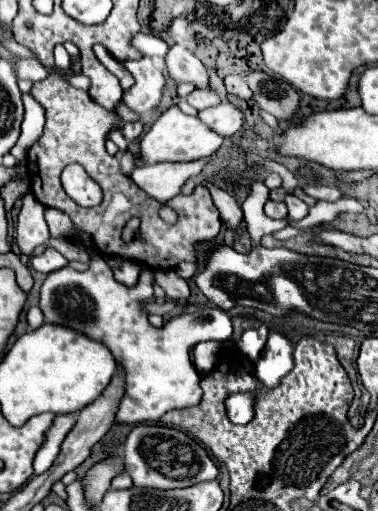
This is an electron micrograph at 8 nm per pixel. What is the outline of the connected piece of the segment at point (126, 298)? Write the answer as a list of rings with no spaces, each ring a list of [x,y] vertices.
[[[94,256],[90,262],[90,268],[86,272],[76,272],[70,266],[64,266],[60,270],[54,270],[48,274],[46,282],[42,284],[40,292],[40,310],[44,312],[46,322],[56,322],[70,326],[94,340],[104,342],[110,352],[120,360],[120,364],[126,370],[126,396],[120,402],[116,422],[124,424],[138,424],[138,422],[158,422],[164,412],[174,408],[190,408],[200,402],[202,390],[200,390],[200,376],[190,362],[190,350],[204,340],[216,340],[226,342],[232,336],[232,320],[228,312],[220,308],[198,308],[194,312],[186,312],[182,316],[176,316],[168,320],[162,328],[154,328],[148,322],[148,316],[142,312],[144,300],[152,298],[154,294],[154,272],[144,270],[140,274],[140,280],[134,288],[128,288],[114,280],[110,266],[104,262],[104,258]]]

